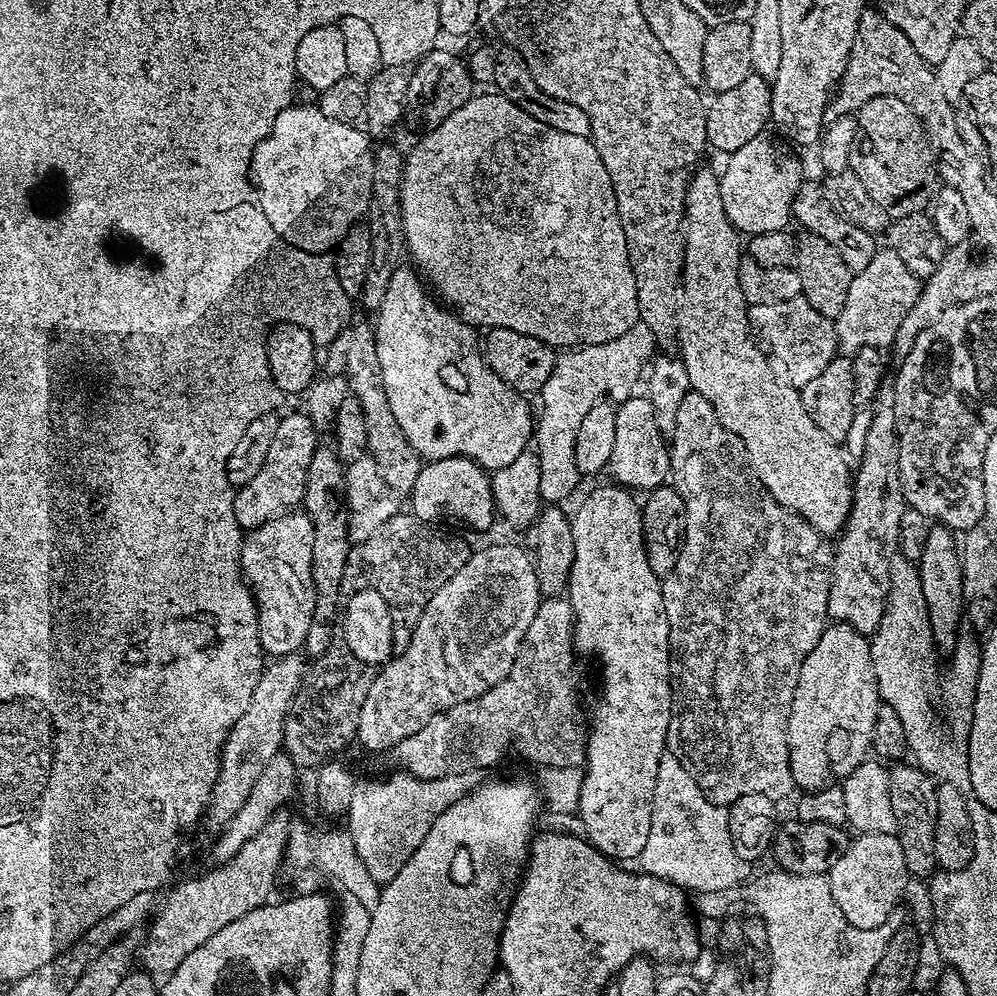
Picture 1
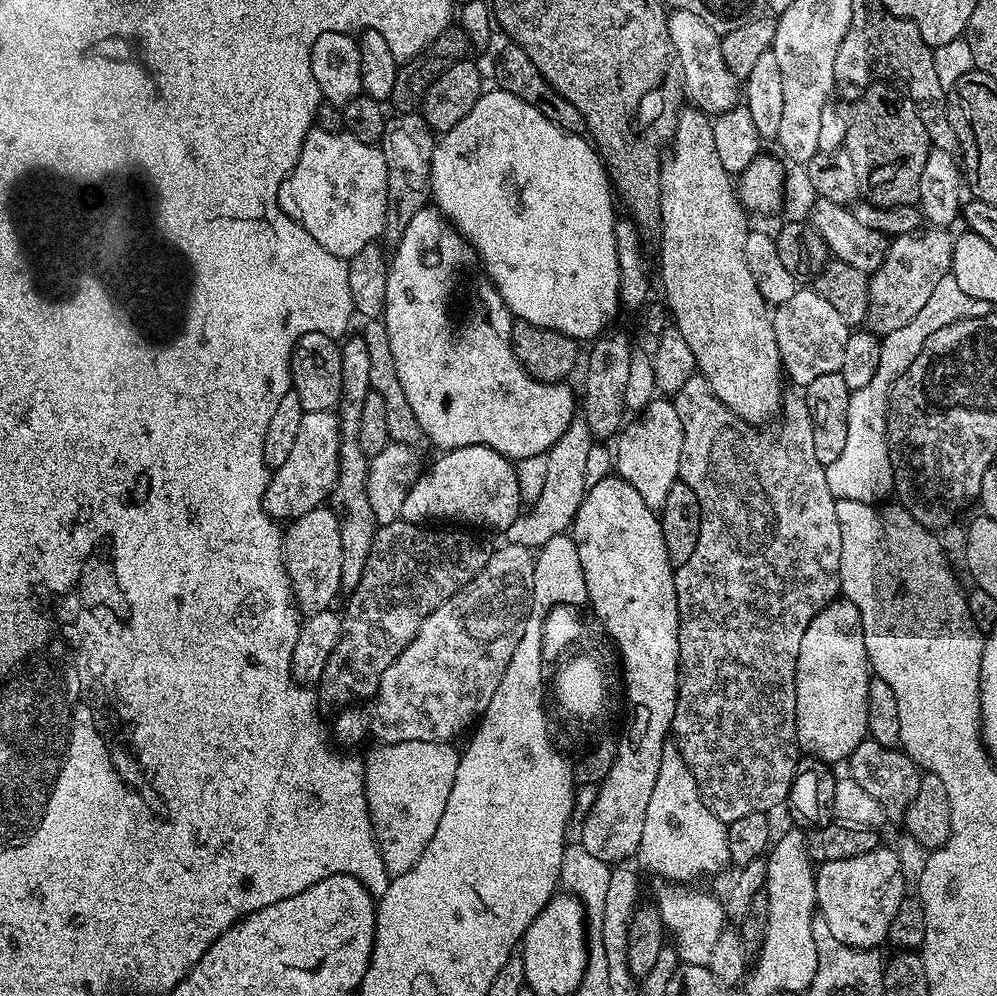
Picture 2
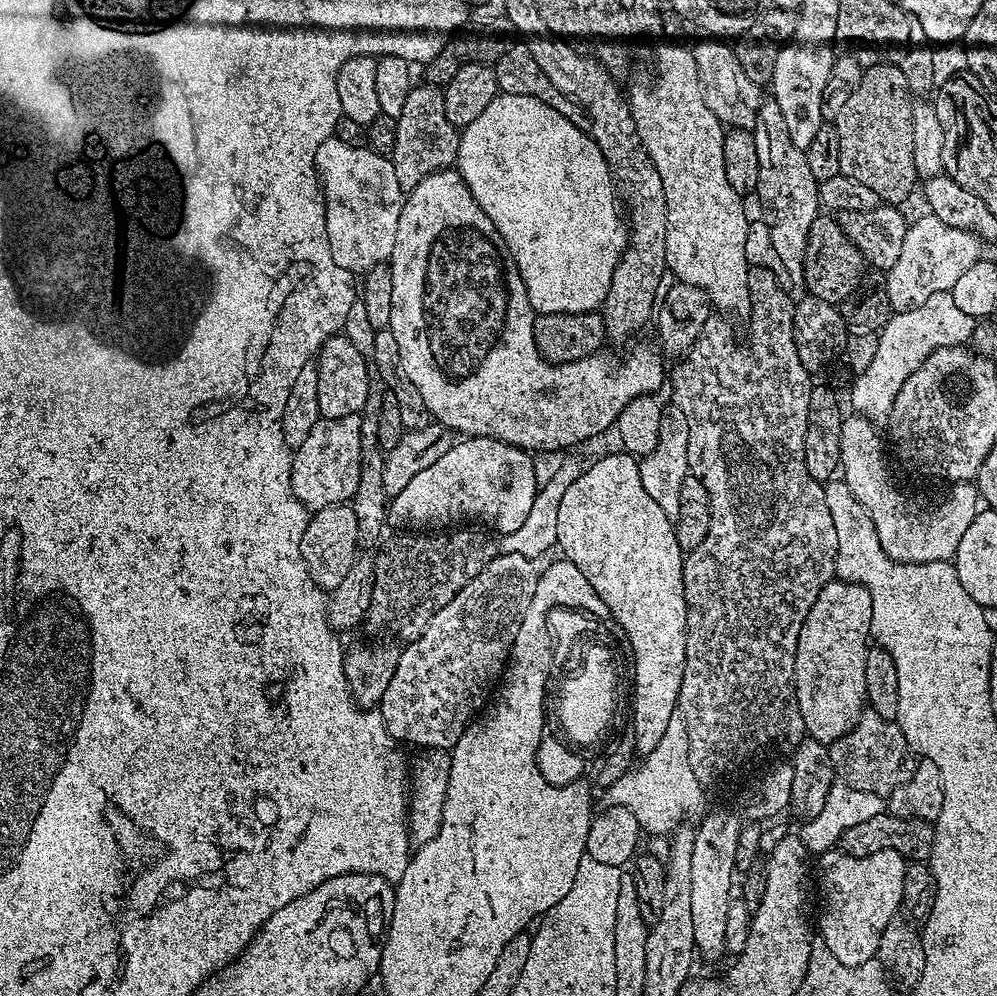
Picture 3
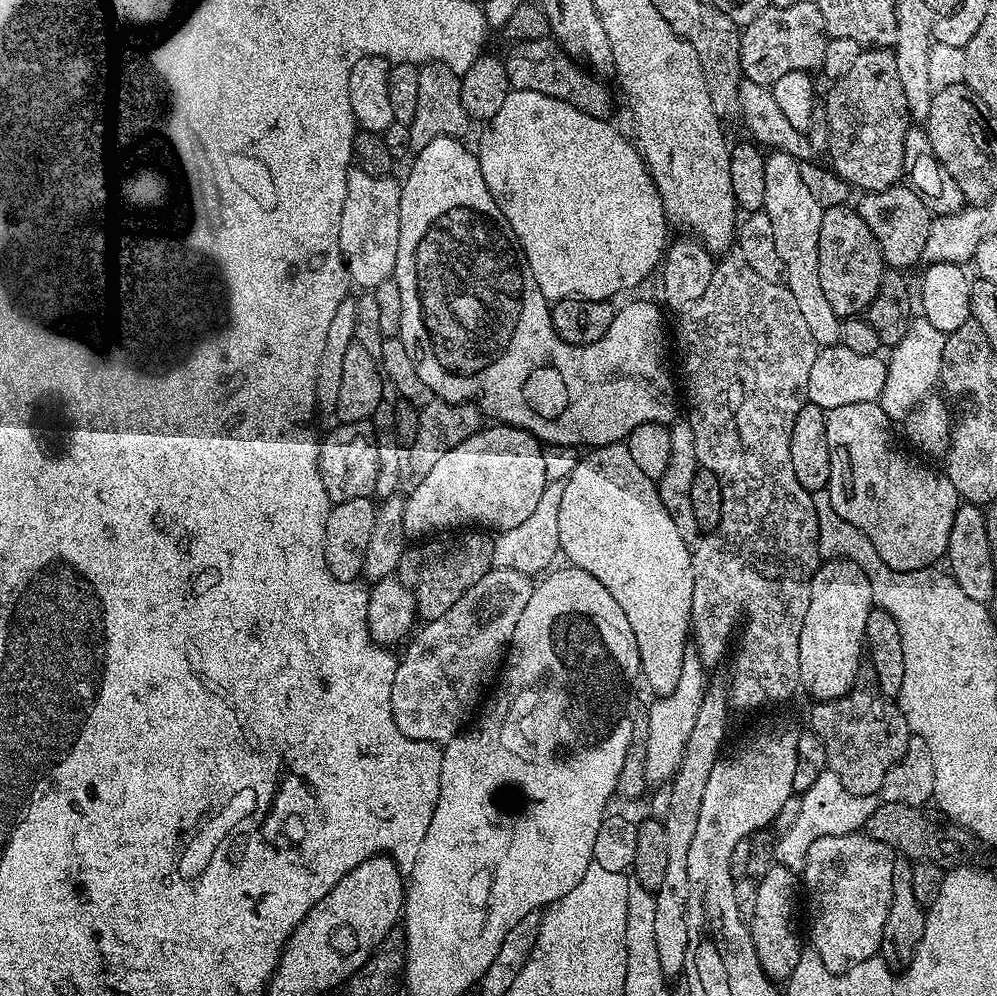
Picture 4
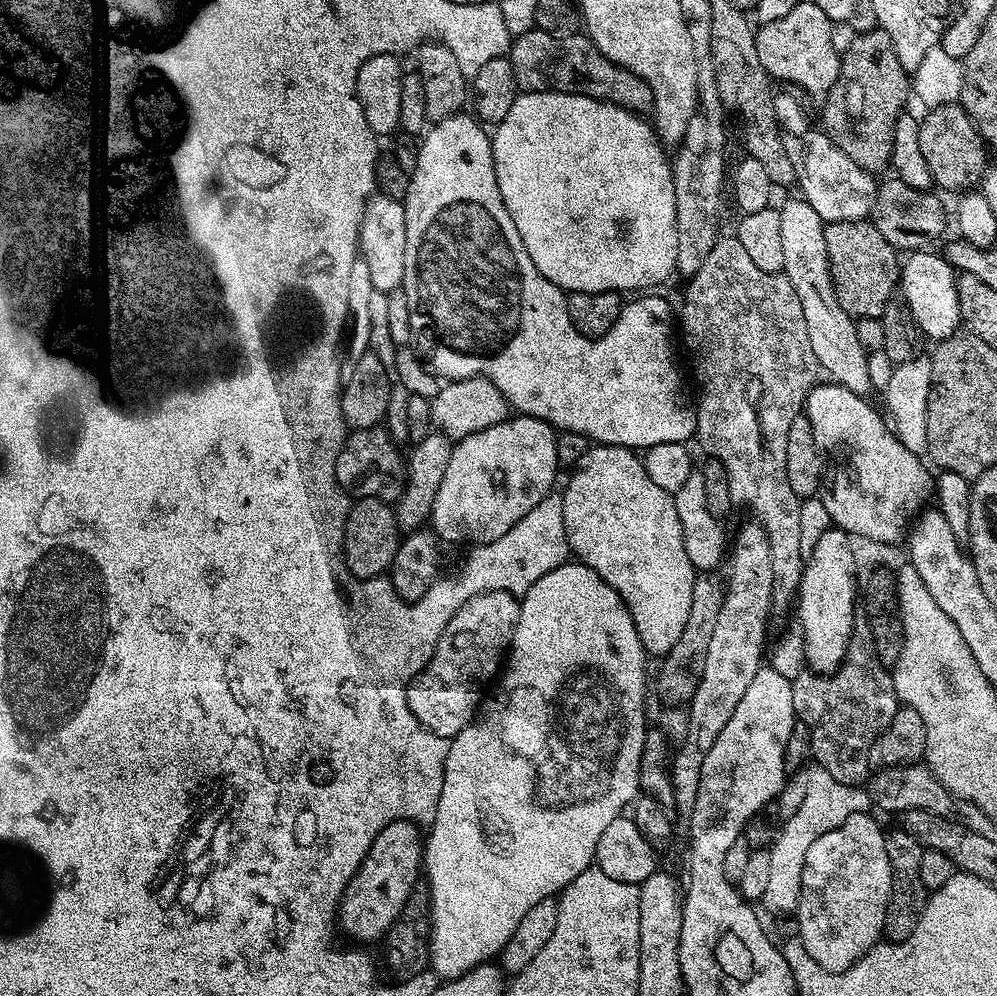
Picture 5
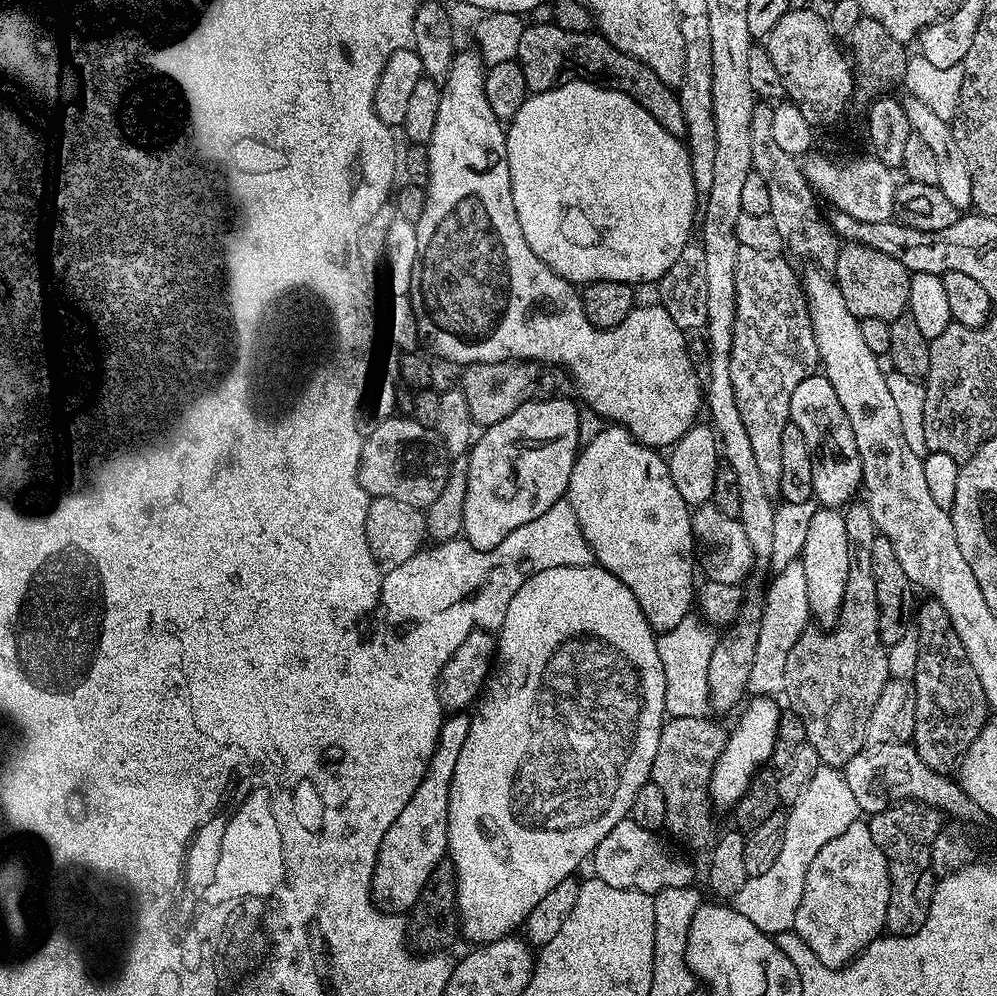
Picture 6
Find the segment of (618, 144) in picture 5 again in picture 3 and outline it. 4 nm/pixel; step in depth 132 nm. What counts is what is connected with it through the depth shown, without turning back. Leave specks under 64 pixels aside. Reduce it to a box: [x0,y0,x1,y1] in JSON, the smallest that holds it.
[454,92,628,314]

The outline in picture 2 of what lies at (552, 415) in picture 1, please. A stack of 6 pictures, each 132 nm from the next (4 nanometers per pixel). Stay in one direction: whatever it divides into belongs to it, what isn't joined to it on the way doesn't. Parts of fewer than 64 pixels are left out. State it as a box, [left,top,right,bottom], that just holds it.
[506,418,594,550]

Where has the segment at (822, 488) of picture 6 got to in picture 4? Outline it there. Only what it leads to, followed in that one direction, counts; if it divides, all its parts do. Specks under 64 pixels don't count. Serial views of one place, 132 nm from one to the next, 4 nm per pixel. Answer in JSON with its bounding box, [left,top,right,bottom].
[826,401,962,572]

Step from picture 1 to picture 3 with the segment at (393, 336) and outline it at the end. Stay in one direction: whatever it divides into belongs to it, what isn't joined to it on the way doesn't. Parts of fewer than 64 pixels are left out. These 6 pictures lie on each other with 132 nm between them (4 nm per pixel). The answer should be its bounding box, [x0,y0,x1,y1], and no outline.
[388,167,666,454]

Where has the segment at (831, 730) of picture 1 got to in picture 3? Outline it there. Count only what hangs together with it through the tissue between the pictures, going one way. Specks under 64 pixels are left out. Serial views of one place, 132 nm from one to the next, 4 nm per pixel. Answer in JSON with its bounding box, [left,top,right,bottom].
[794,578,872,744]

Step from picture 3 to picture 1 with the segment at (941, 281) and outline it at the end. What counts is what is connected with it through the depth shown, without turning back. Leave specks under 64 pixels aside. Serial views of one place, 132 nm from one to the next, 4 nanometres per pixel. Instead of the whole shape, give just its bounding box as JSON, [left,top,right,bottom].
[834,246,922,354]

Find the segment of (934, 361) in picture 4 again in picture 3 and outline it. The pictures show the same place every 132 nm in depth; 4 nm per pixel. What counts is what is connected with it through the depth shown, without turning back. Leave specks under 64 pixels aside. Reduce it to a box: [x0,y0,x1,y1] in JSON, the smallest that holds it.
[852,292,978,425]

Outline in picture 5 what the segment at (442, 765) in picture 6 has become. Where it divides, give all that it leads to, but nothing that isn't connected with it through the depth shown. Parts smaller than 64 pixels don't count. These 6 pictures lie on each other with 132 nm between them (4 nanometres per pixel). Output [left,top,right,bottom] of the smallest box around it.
[338,820,423,941]

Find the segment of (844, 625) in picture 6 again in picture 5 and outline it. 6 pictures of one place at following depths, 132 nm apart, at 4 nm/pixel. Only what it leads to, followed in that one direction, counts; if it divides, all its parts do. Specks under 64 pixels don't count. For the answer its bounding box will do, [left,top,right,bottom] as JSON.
[791,615,898,786]

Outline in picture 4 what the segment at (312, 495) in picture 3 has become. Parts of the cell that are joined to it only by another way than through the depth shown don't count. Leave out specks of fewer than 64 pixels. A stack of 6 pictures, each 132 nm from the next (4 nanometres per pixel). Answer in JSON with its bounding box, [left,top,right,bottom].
[316,419,378,504]

